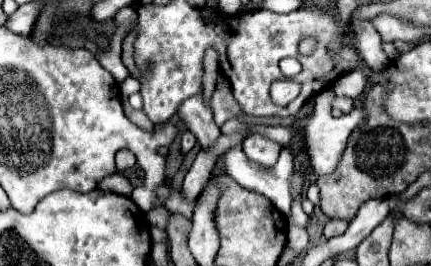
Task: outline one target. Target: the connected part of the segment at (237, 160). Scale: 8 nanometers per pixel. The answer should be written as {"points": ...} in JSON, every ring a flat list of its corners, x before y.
{"points":[[241,143,227,149,221,157,223,169,229,177,233,177,239,185,259,191,265,195,285,217,289,215,291,205,291,193,289,193,289,179,293,173,293,155,291,149,285,147,279,155,279,161,271,171,263,171,257,163,251,163,247,155,243,153]]}

